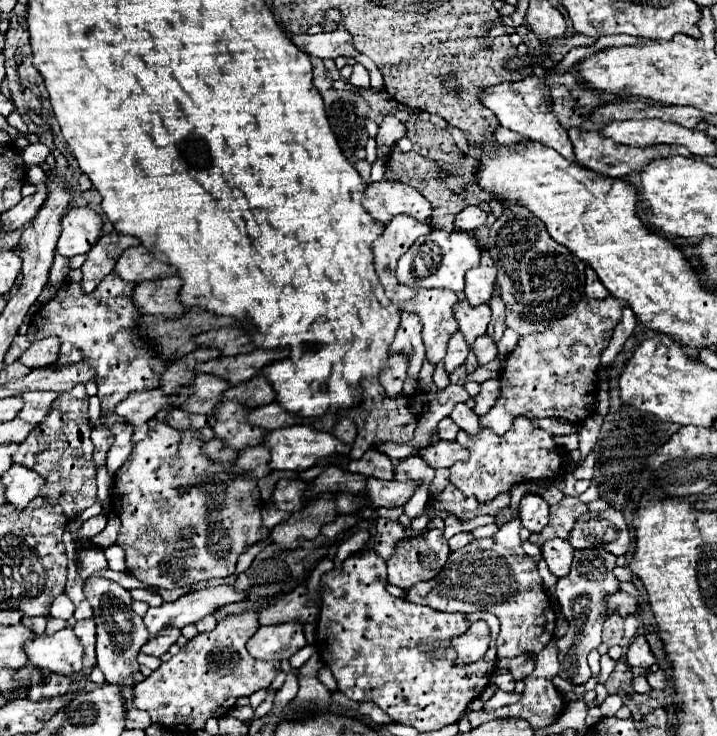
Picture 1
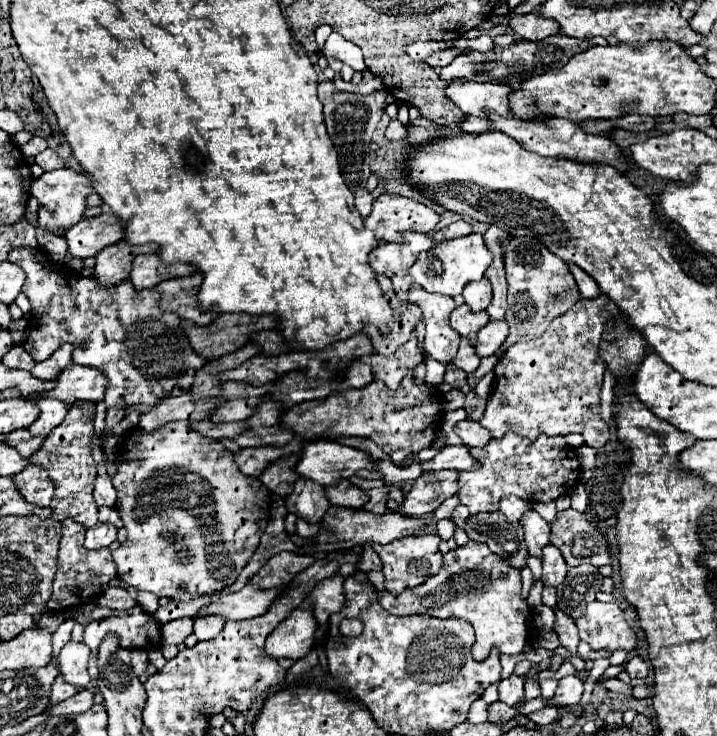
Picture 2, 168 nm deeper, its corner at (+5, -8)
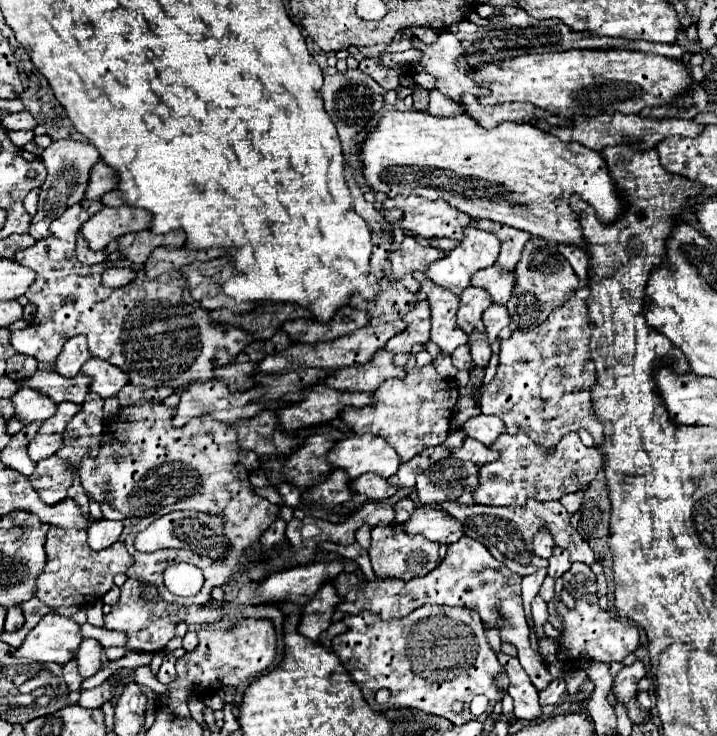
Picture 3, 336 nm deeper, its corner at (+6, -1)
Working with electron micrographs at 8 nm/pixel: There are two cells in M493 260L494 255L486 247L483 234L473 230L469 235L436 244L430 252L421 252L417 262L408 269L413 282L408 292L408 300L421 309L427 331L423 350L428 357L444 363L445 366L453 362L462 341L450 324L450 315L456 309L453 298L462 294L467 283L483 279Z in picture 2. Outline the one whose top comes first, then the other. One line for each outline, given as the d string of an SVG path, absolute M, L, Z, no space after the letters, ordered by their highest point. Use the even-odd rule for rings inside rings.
M473 230L469 235L436 244L430 252L421 252L417 262L408 269L408 274L412 282L425 291L454 298L455 295L462 294L467 283L483 279L493 260L494 255L486 247L483 234Z
M412 283L408 300L419 306L422 312L427 331L423 341L425 353L445 366L452 363L462 341L450 324L450 315L456 309L454 299L448 295L429 293Z

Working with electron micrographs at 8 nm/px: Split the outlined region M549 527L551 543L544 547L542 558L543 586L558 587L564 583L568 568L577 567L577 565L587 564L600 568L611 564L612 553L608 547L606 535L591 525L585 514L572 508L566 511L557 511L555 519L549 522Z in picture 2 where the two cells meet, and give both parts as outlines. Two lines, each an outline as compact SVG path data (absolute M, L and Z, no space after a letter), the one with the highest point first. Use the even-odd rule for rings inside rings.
M572 508L557 511L549 527L551 543L561 551L568 568L584 564L600 568L611 564L606 535L591 525L585 514Z
M550 543L549 546L544 547L542 565L543 586L556 588L558 585L561 585L561 583L564 583L565 577L568 573L568 566L561 554L561 551L557 549L557 546Z

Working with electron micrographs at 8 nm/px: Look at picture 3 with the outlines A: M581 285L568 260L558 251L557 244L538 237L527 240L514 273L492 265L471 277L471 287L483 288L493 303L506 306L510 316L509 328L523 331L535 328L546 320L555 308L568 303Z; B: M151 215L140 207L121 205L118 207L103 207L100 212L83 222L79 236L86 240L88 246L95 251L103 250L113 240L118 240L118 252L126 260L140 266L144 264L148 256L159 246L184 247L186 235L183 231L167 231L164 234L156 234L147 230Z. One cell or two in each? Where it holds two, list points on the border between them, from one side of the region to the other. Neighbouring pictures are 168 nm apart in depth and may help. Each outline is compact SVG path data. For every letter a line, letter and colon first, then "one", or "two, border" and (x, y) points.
A: two, border (513, 273), (514, 287), (505, 305)
B: two, border (146, 230), (142, 229), (140, 231), (124, 233), (117, 239)

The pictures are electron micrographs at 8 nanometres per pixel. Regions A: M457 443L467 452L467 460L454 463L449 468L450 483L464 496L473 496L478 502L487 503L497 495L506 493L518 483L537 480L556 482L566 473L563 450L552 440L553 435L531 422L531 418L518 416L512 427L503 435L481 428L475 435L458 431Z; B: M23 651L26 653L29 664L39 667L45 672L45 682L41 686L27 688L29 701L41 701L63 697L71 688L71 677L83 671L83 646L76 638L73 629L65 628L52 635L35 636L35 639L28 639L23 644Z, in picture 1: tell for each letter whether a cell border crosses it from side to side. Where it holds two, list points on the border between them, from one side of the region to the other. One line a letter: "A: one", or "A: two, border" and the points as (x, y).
A: one
B: two, border (45, 672), (48, 670), (71, 676)

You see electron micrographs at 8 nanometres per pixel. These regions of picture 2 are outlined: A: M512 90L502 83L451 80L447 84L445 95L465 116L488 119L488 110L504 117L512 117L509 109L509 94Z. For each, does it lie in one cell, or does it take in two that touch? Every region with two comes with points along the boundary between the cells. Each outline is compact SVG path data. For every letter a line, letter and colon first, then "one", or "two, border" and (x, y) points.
A: one

